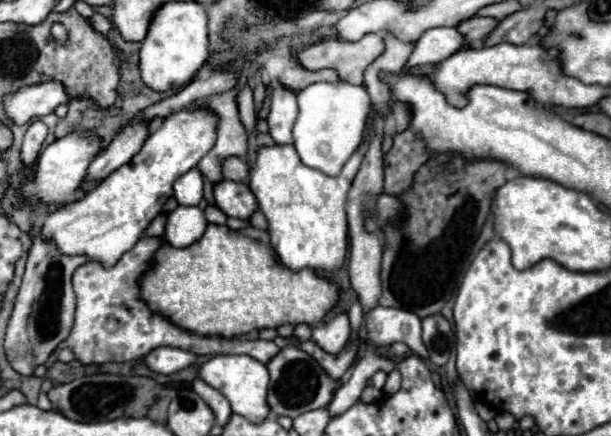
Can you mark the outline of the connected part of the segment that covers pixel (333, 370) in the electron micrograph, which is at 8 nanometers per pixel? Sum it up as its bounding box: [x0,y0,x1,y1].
[298,339,358,379]

